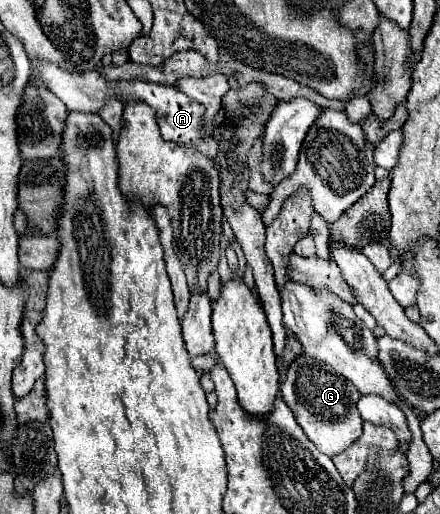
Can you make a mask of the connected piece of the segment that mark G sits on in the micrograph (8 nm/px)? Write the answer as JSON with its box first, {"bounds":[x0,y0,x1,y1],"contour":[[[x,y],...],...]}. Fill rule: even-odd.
{"bounds":[280,355,362,457],"contour":[[[308,355],[298,357],[286,369],[286,379],[280,391],[284,401],[296,415],[298,425],[304,429],[306,437],[320,449],[320,453],[334,457],[342,453],[342,449],[348,449],[362,435],[362,417],[356,409],[356,403],[360,399],[358,389],[342,375],[322,365],[322,361],[314,361]]]}

